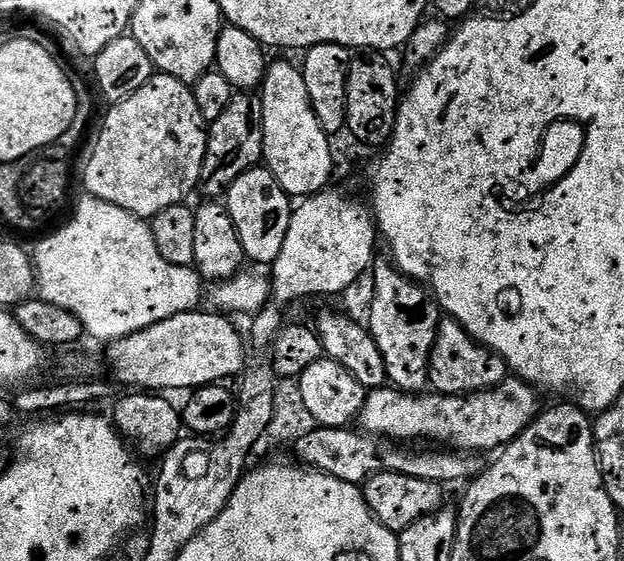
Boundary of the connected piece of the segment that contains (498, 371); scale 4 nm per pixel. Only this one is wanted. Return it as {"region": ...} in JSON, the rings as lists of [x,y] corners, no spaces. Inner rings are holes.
{"region":[[[444,320],[437,321],[436,337],[429,352],[427,381],[433,393],[475,393],[479,389],[492,389],[505,380],[507,366],[492,349],[486,349],[457,321]]]}

